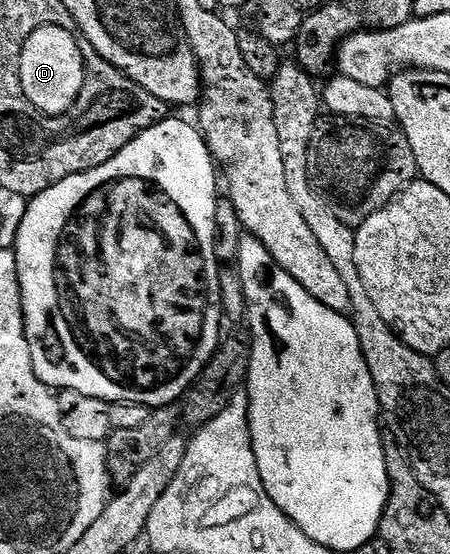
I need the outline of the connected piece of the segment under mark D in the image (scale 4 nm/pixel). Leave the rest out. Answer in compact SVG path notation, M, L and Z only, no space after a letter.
M59 26L38 27L25 42L19 77L20 93L35 112L47 118L64 114L75 103L86 80L86 66L77 36Z

